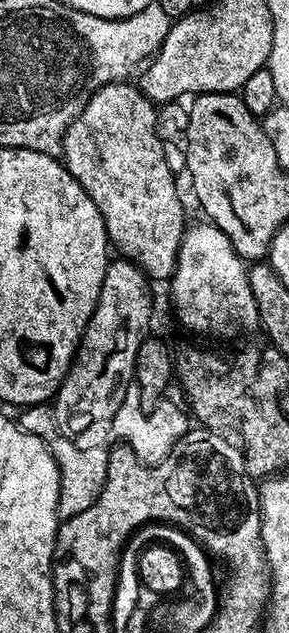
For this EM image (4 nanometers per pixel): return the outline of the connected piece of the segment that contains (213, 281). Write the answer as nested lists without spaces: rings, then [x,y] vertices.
[[[190,224],[186,228],[177,266],[167,285],[177,308],[177,317],[187,328],[197,333],[210,333],[213,337],[237,337],[241,332],[249,333],[258,328],[259,322],[246,262],[217,225],[204,224]]]

